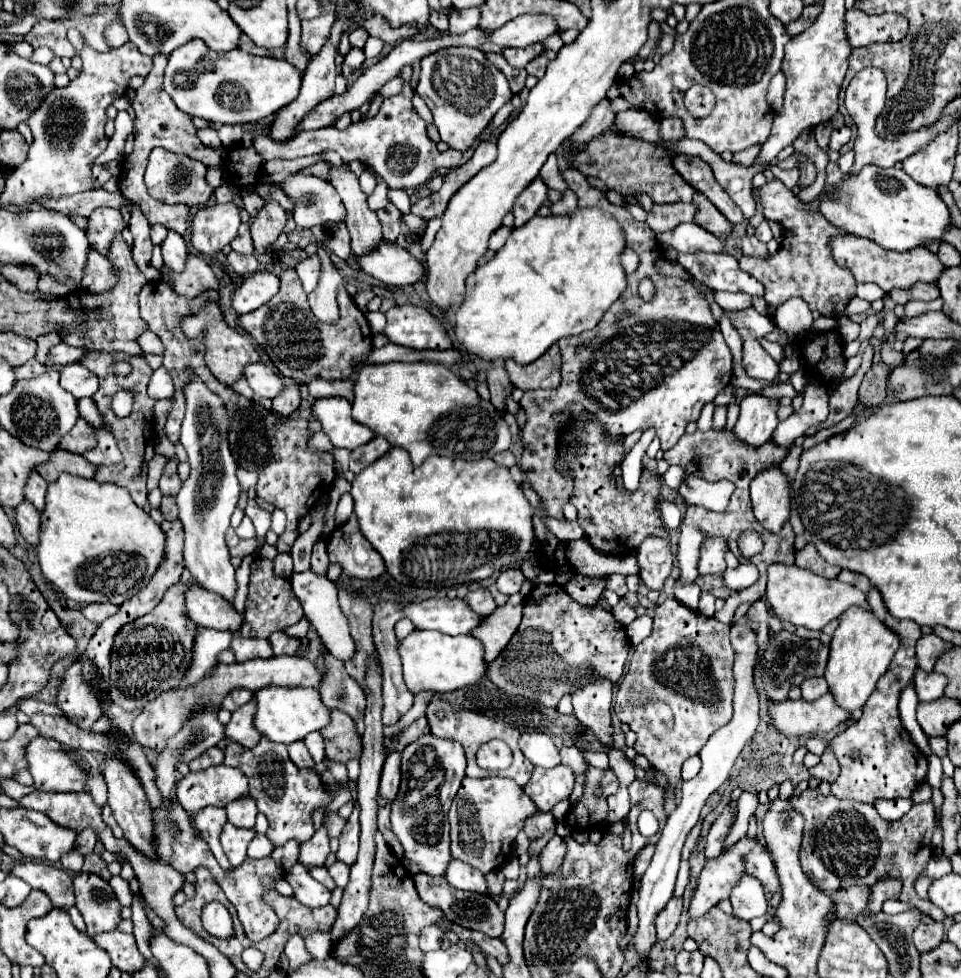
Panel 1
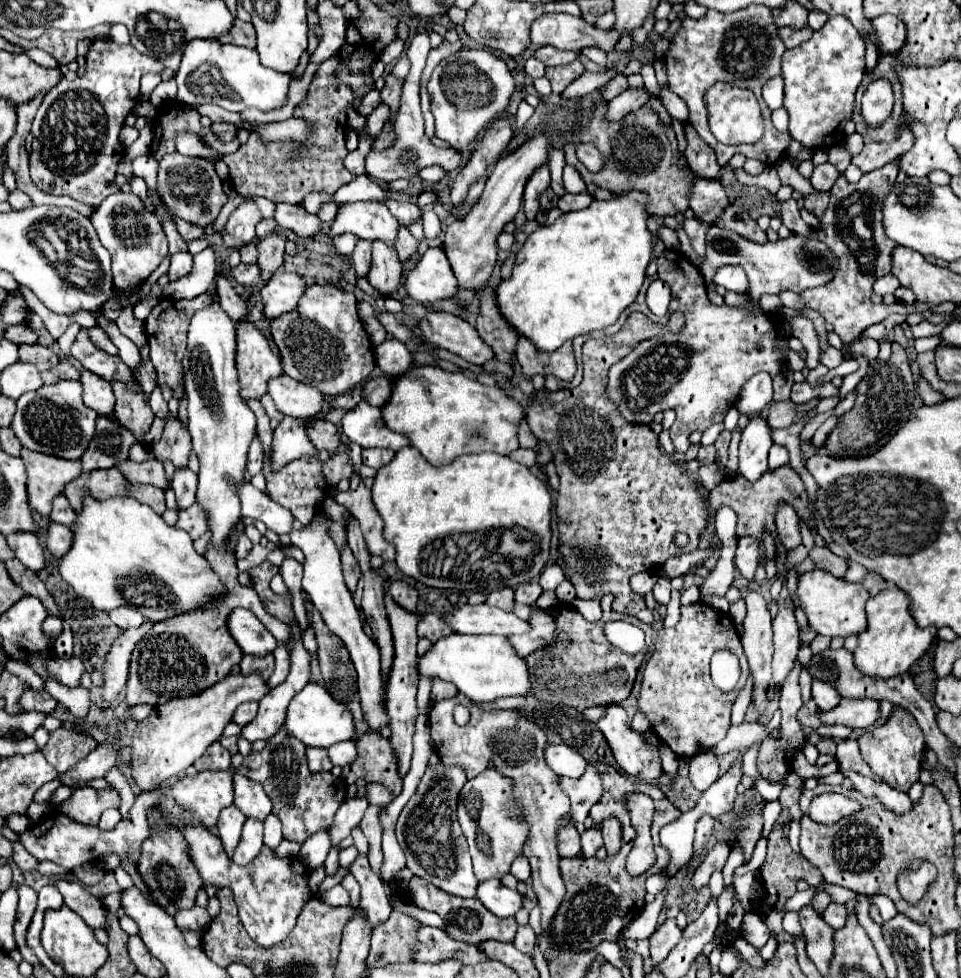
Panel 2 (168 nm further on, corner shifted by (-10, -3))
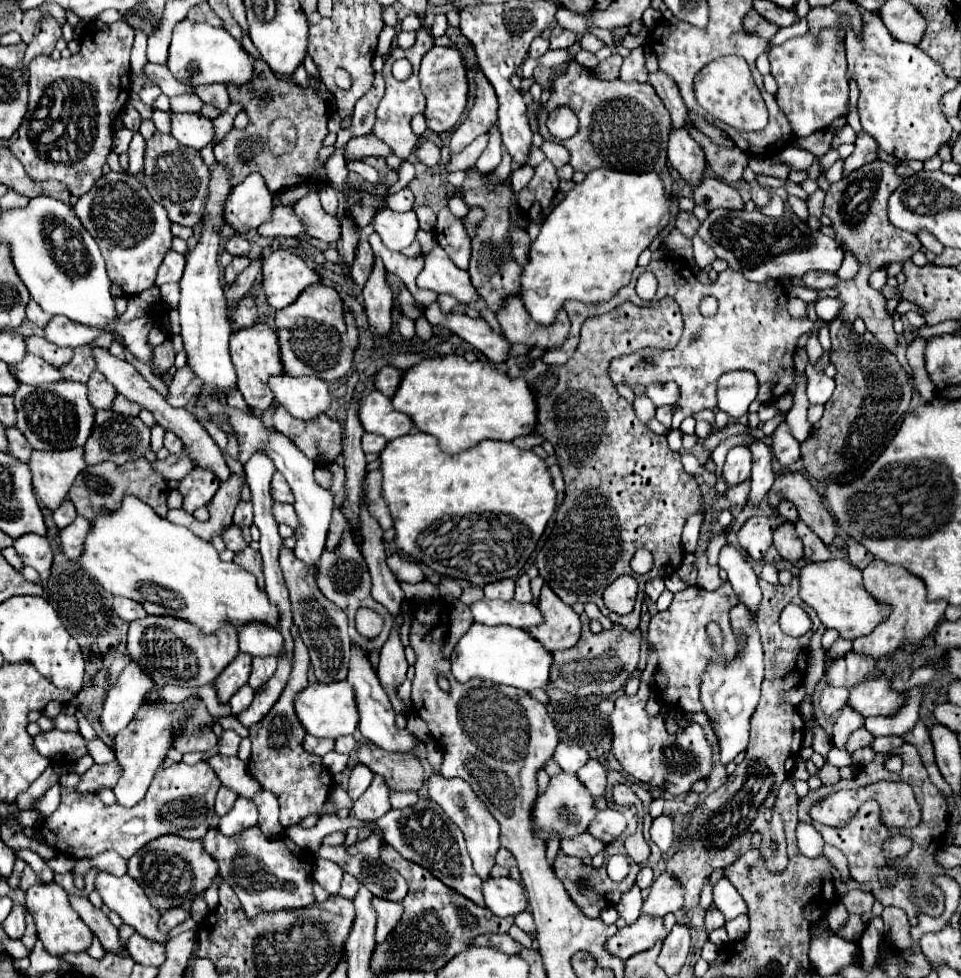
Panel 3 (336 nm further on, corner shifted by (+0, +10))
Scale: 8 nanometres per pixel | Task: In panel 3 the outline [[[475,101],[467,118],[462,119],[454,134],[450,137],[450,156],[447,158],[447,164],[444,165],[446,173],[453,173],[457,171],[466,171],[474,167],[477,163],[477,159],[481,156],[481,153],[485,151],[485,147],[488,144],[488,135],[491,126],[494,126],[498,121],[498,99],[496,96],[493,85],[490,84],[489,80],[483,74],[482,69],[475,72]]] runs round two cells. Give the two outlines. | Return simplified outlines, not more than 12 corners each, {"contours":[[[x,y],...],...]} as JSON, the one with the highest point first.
{"contours":[[[475,72],[475,101],[450,137],[458,154],[498,121],[493,85]],[[488,135],[478,136],[458,154],[451,153],[446,173],[474,167],[485,151]]]}

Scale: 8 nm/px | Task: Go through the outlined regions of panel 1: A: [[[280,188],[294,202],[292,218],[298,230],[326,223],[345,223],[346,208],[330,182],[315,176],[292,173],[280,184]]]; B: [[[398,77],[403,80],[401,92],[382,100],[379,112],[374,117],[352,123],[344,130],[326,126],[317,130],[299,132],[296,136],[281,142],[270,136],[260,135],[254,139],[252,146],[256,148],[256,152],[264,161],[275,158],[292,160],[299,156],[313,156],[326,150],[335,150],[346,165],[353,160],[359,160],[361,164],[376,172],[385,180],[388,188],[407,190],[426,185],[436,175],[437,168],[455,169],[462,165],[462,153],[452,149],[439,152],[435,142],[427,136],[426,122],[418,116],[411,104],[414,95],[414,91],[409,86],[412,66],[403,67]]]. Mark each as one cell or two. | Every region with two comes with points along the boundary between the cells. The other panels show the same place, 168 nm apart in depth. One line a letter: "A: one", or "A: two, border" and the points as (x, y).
A: one
B: one

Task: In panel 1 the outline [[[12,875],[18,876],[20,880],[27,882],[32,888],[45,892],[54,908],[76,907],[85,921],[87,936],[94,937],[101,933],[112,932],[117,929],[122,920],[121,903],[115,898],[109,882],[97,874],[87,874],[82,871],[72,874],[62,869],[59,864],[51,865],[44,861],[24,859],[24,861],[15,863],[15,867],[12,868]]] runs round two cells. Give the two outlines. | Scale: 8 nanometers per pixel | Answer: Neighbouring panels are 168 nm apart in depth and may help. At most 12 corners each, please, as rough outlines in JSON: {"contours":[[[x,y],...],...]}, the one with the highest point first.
{"contours":[[[24,859],[12,875],[45,892],[54,908],[75,907],[74,874]],[[74,874],[87,936],[112,932],[121,903],[97,874]]]}

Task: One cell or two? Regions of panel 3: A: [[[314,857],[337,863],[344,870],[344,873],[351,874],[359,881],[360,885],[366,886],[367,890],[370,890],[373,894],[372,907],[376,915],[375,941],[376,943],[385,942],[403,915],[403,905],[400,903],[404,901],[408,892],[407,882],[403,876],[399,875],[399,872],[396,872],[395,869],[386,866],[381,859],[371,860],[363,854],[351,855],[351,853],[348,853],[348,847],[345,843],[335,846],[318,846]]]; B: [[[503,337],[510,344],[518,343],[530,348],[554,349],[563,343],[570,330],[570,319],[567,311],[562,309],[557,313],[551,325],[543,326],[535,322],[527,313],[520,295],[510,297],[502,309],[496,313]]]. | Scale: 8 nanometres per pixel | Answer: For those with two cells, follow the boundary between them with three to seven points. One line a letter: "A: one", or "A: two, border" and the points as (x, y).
A: two, border (373, 897), (382, 897), (400, 902)
B: one

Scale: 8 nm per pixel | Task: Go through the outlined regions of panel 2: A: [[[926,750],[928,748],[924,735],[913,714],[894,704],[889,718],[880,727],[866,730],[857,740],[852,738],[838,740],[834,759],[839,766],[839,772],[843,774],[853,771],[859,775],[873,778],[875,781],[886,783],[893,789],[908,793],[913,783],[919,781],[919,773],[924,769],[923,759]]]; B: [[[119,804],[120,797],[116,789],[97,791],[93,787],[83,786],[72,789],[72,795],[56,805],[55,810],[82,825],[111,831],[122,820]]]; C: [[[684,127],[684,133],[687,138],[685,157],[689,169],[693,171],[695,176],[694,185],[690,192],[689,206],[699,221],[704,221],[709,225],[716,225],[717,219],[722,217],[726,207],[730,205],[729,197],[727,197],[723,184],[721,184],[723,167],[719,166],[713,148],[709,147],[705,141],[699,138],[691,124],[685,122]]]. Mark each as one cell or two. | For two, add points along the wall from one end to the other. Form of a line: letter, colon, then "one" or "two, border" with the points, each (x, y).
A: two, border (857, 740), (860, 757), (880, 781)
B: two, border (117, 808), (107, 808), (100, 815), (97, 825)
C: two, border (695, 177), (699, 175), (702, 178), (716, 179), (720, 182)

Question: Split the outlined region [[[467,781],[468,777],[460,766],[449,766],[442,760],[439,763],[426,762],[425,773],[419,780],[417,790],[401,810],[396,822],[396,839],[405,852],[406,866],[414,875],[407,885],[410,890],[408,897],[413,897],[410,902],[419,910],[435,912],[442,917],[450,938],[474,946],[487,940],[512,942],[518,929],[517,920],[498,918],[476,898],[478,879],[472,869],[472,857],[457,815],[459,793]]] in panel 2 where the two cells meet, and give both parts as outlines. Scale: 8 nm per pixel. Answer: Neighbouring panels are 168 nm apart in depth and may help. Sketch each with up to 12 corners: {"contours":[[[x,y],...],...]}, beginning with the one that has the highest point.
{"contours":[[[426,762],[397,818],[414,876],[476,898],[457,815],[468,777]],[[408,883],[410,902],[435,912],[450,938],[477,946],[512,942],[514,918],[498,918],[477,898]]]}

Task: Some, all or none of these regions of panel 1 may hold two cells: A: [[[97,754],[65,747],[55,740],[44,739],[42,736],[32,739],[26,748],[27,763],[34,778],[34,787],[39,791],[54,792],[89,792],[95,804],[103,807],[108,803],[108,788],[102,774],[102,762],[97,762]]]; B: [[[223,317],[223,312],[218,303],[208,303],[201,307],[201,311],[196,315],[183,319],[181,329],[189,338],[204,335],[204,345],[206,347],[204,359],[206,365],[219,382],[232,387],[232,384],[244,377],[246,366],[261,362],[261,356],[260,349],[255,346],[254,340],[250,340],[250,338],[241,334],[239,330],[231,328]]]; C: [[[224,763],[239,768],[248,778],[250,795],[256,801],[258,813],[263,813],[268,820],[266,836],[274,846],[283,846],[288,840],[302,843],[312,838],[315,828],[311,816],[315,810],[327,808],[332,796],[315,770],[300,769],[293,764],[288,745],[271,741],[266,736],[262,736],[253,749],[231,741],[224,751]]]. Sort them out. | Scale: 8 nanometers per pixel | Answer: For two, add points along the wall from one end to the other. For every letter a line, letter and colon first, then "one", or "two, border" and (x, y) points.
A: one
B: one
C: one

